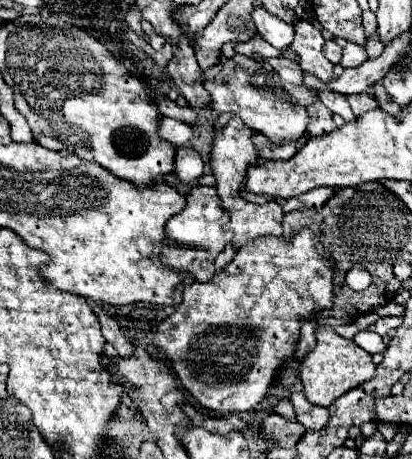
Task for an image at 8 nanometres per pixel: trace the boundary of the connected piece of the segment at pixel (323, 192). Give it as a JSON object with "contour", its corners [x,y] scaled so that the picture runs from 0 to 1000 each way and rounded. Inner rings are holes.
{"contour":[[[777,405],[777,410],[767,410],[767,414],[752,414],[748,423],[684,436],[684,453],[689,453],[689,462],[728,458],[728,453],[777,453],[777,449],[786,449],[786,444],[796,440],[796,431],[806,431],[811,414],[816,414],[816,410]]]}

